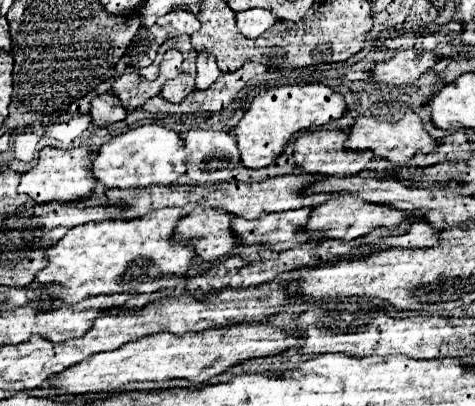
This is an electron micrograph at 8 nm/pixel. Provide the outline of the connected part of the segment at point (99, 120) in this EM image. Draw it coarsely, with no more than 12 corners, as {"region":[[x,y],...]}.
{"region":[[112,92],[92,100],[90,116],[96,126],[126,118],[126,110]]}

